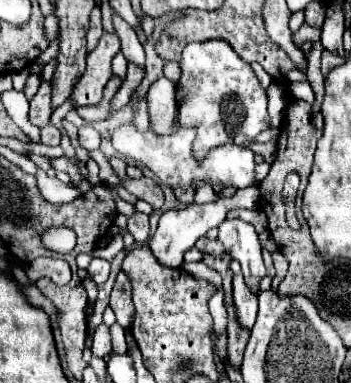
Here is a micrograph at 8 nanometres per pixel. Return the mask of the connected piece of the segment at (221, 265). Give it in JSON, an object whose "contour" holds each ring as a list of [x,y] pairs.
{"contour":[[[205,254],[203,256],[203,262],[211,268],[215,268],[221,276],[223,276],[223,292],[225,292],[225,304],[231,304],[231,256],[229,254],[223,254],[223,256],[211,256],[211,254]]]}

